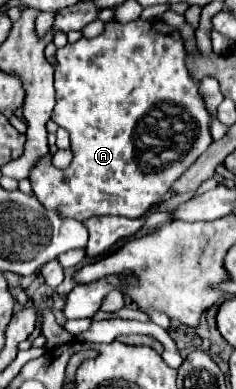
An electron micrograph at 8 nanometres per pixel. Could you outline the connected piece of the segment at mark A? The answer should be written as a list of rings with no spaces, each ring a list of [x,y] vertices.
[[[133,20],[127,24],[119,24],[119,22],[109,22],[105,26],[105,32],[99,34],[97,38],[81,38],[75,44],[65,44],[63,48],[57,48],[55,52],[55,90],[57,90],[57,106],[53,110],[53,122],[57,122],[58,126],[65,128],[71,136],[71,150],[73,150],[73,162],[67,170],[57,170],[52,164],[52,156],[44,156],[37,162],[37,166],[33,168],[29,180],[33,186],[33,194],[39,200],[39,204],[47,210],[55,210],[61,218],[75,218],[75,220],[87,220],[93,214],[101,216],[101,214],[117,214],[117,216],[125,216],[125,218],[139,218],[149,206],[153,206],[155,202],[159,202],[167,190],[171,188],[171,184],[199,158],[199,154],[203,154],[209,144],[213,142],[211,132],[209,132],[209,112],[205,108],[205,102],[195,86],[195,82],[191,80],[187,66],[185,66],[185,50],[183,50],[183,42],[181,36],[175,28],[163,24],[163,22],[149,22],[149,20]]]

